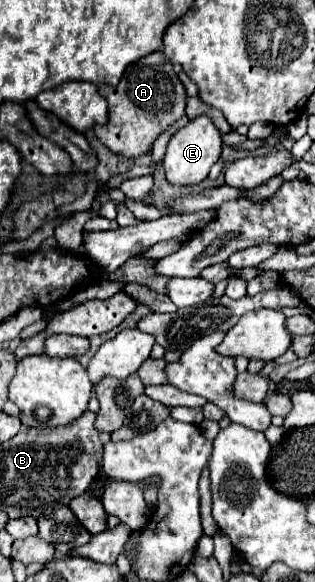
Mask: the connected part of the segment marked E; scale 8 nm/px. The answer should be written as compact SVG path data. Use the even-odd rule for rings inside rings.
M208 117L190 119L188 125L178 129L168 141L164 155L164 171L168 181L174 185L194 185L204 181L210 173L210 167L220 159L220 151L222 151L222 133L216 129L216 125L212 125Z

